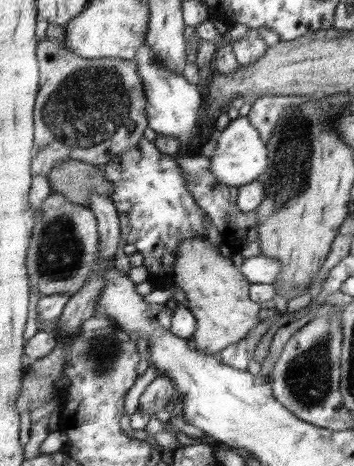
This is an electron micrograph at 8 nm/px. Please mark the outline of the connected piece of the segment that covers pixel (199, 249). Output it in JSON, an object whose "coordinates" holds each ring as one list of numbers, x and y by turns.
{"coordinates":[[207,236,183,239,175,257,174,282,189,301,188,308,197,318,197,330,192,336,197,351,218,353,243,340,259,322,262,304,250,298,250,281,243,276,225,249,213,247]]}

